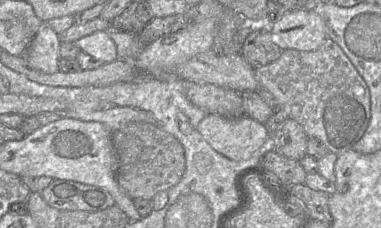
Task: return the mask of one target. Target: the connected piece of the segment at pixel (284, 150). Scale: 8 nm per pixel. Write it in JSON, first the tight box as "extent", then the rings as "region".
{"extent":[270,118,308,161],"region":[[[293,118],[286,119],[270,136],[274,140],[274,150],[287,158],[299,161],[307,154],[308,136]]]}

